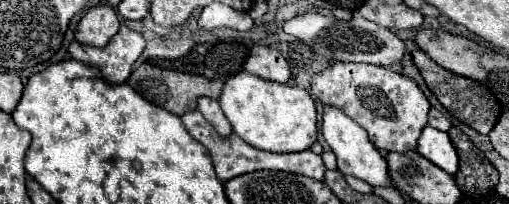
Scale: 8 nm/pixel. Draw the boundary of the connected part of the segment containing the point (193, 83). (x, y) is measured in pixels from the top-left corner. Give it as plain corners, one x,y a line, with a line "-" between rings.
143,63
139,69
135,69
127,81
141,97
145,97
149,103
163,107
167,111
171,111
173,115
183,115
187,111
197,109
197,97
207,95
211,99
219,99
221,89
223,89
223,81
211,81
205,79
201,75
189,75
189,73
181,73
181,71
169,71
169,69
161,69
149,63

